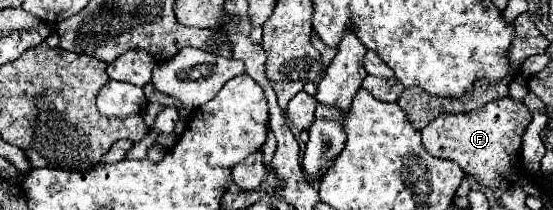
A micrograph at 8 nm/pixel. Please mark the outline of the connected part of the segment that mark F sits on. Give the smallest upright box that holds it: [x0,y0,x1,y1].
[422,98,532,188]

